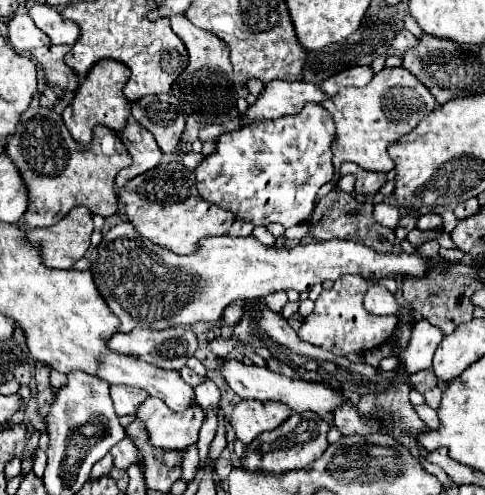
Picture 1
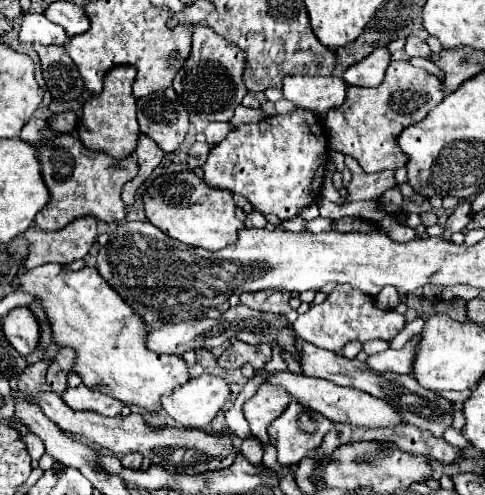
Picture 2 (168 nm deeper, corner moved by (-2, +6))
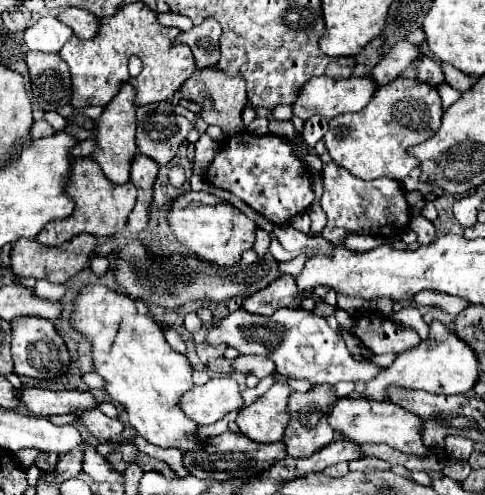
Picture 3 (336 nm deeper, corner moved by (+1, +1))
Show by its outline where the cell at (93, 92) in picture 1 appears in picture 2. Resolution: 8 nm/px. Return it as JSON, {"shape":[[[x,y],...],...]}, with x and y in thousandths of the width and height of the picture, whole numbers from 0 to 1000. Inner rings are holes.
{"shape":[[[241,131],[216,152],[212,184],[188,192],[167,220],[167,236],[159,240],[159,277],[188,305],[216,305],[237,321],[266,313],[282,293],[287,253],[282,253],[282,208],[270,188],[270,172],[278,164],[278,139],[270,131]]]}

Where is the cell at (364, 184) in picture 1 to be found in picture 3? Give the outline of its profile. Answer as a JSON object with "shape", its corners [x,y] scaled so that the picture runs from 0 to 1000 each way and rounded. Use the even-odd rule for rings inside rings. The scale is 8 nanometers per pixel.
{"shape":[[[676,327],[664,335],[668,360],[668,392],[664,392],[664,420],[676,432],[676,453],[660,469],[689,497],[705,497],[722,473],[767,473],[788,481],[816,481],[829,477],[845,457],[845,412],[837,408],[837,388],[821,364],[808,360],[779,360],[779,364],[742,364],[726,356],[713,339],[697,335],[693,327]]]}

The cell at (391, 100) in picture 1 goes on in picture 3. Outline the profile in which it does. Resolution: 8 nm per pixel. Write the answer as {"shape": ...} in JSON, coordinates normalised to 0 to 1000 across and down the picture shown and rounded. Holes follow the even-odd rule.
{"shape":[[[825,154],[804,170],[779,174],[771,198],[763,202],[763,210],[751,222],[742,222],[734,230],[689,234],[676,251],[668,291],[693,331],[722,343],[730,356],[738,356],[746,364],[771,364],[771,360],[788,360],[788,356],[829,364],[833,356],[845,352],[849,339],[862,335],[862,323],[841,311],[841,299],[858,295],[899,271],[899,263],[907,259],[911,226],[915,222],[911,222],[911,206],[907,206],[903,186],[895,186],[887,174],[878,174],[866,162],[845,162],[845,158]]]}

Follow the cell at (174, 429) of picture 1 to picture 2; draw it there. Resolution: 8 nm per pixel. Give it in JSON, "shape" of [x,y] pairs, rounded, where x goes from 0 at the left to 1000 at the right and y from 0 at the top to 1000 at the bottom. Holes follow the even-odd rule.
{"shape":[[[419,754],[410,766],[394,766],[386,770],[381,778],[365,782],[357,790],[357,798],[348,802],[332,802],[332,822],[344,830],[348,842],[357,842],[369,859],[377,863],[390,863],[390,867],[423,867],[439,842],[460,826],[464,810],[472,806],[472,778],[456,766],[456,762],[443,762],[443,758],[427,758]]]}

